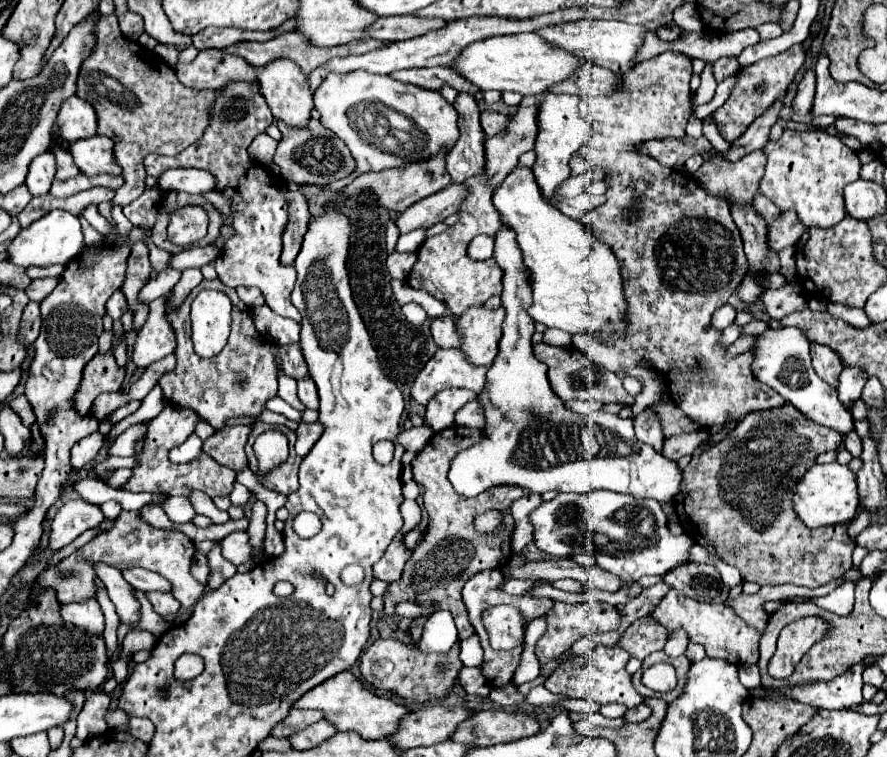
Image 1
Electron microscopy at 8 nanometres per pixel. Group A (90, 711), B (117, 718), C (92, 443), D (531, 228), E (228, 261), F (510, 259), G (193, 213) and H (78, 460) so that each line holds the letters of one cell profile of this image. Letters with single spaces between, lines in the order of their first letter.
A
B
C H
D
E
F
G

